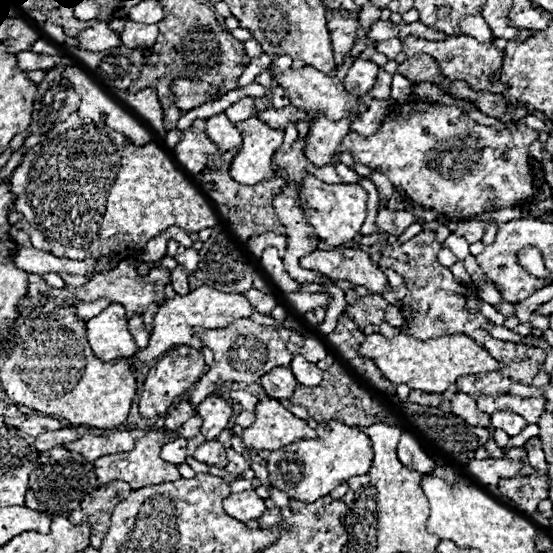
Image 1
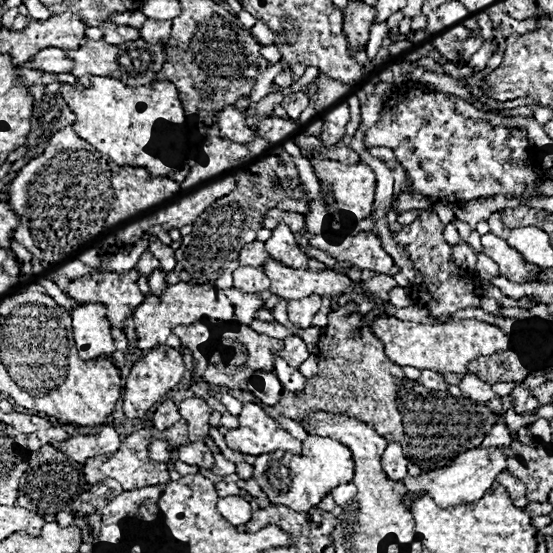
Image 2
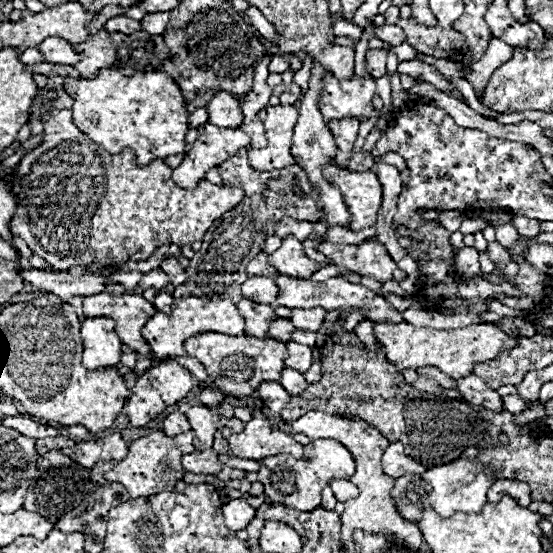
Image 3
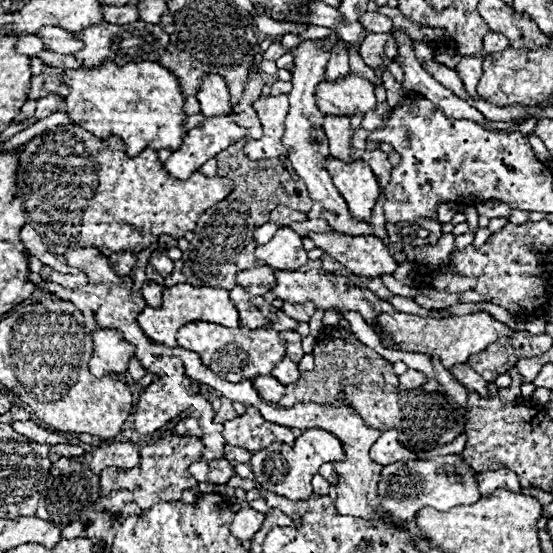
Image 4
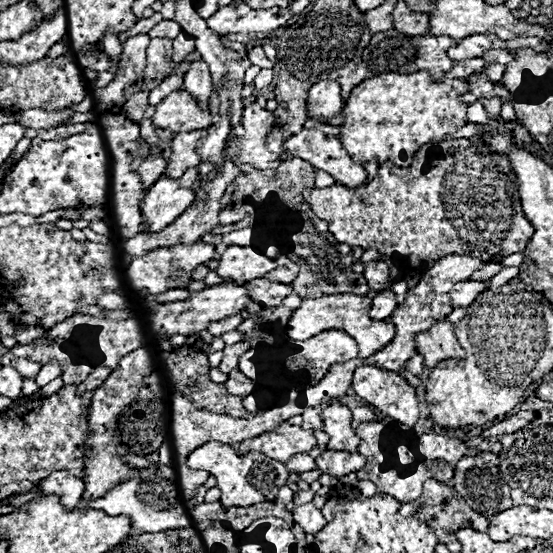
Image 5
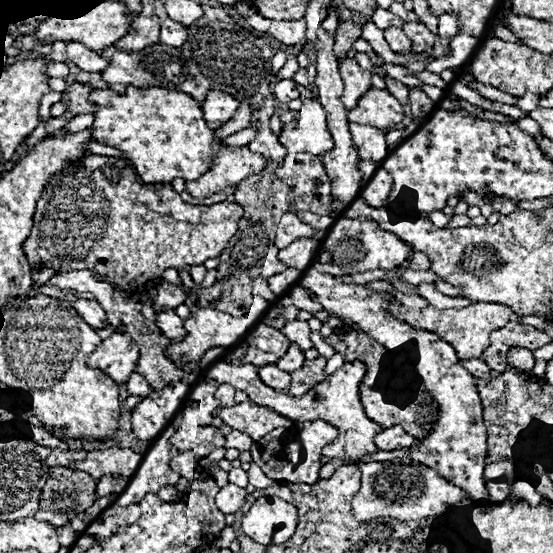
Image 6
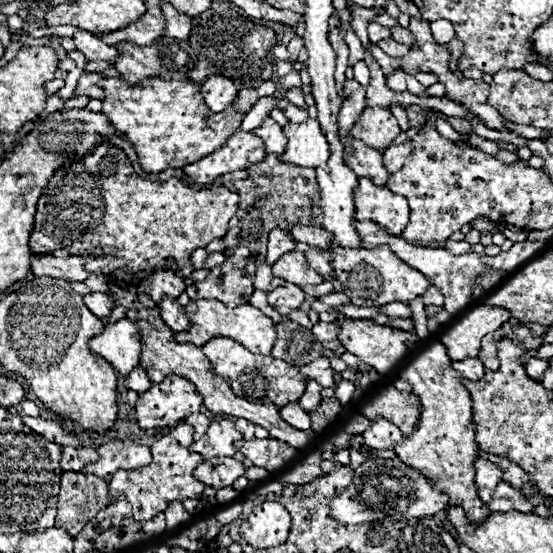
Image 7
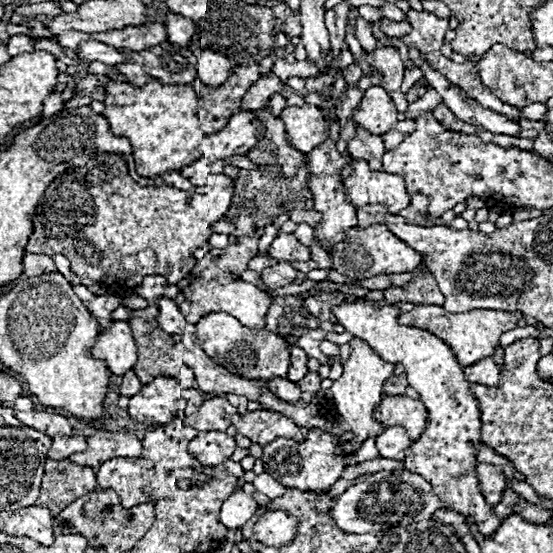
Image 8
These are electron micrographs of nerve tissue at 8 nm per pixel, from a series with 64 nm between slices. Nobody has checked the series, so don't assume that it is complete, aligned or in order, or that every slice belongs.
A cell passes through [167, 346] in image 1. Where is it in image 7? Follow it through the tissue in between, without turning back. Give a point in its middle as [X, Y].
[257, 333]

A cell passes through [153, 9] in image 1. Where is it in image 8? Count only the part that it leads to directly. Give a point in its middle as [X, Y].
[190, 5]

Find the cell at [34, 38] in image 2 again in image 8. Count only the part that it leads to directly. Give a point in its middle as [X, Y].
[94, 15]

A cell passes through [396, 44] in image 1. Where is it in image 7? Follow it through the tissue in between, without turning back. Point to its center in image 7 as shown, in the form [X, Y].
[376, 32]

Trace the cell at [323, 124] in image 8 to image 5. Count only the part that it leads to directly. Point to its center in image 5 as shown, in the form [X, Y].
[250, 149]

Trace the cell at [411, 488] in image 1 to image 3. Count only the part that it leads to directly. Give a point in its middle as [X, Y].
[373, 510]

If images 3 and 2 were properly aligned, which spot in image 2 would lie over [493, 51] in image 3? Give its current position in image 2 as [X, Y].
[489, 43]

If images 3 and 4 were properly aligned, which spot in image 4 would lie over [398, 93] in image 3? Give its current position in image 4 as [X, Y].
[390, 84]

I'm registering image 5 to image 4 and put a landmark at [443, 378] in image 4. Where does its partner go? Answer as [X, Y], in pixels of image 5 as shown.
[122, 382]

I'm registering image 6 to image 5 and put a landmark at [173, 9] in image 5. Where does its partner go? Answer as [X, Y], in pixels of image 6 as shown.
[382, 1]

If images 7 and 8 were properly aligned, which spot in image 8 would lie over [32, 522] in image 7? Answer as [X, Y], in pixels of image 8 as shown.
[12, 504]

